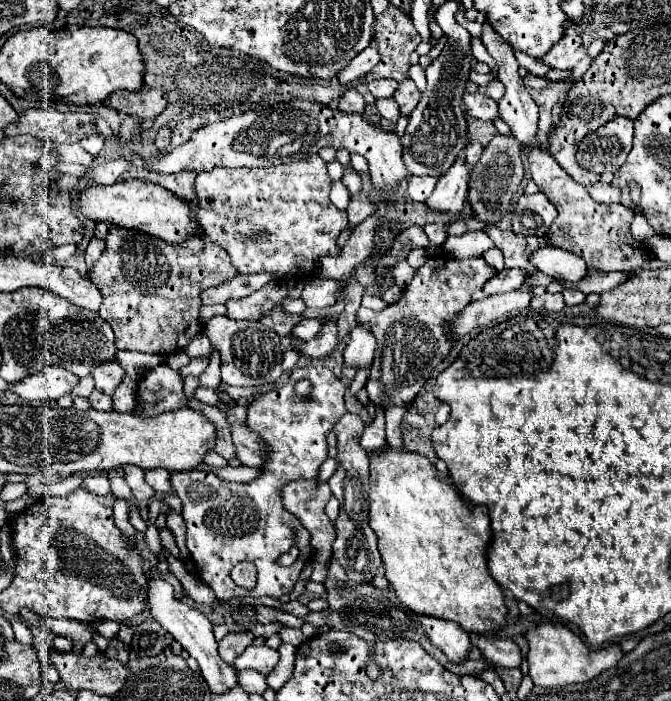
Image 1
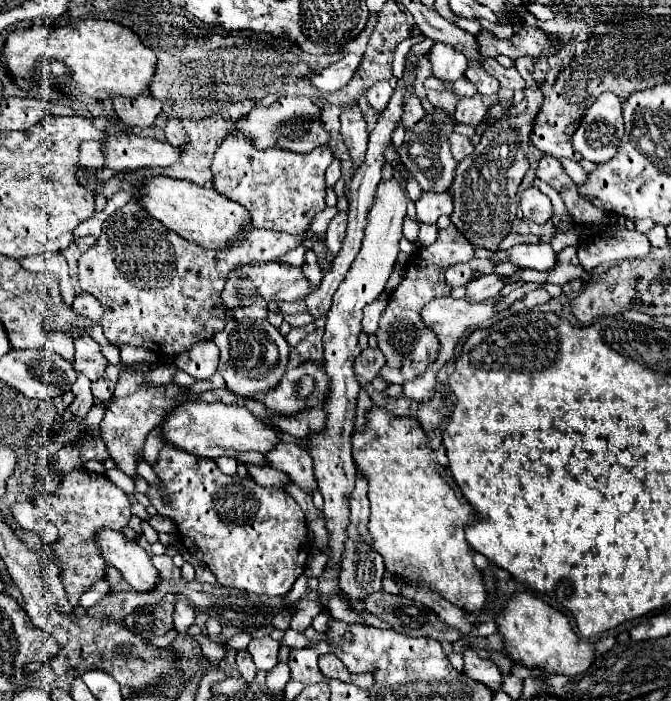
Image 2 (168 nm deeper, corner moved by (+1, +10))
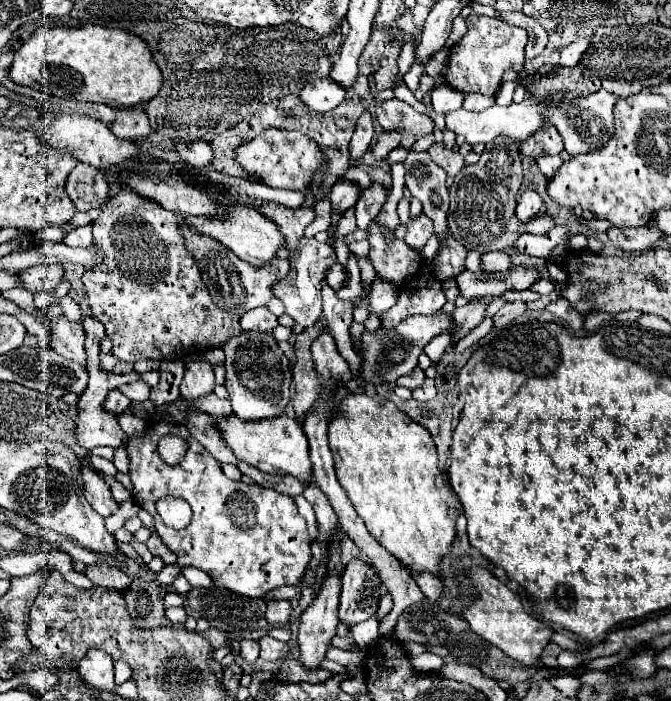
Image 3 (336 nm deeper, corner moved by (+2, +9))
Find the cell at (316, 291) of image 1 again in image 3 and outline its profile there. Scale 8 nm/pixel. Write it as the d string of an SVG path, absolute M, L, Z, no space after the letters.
M186 220L180 222L180 234L184 238L184 242L188 242L188 250L192 254L192 258L196 258L196 264L200 266L200 272L208 274L208 292L212 294L212 300L216 302L216 306L220 306L226 312L232 312L236 316L242 316L244 312L258 308L258 306L266 306L272 296L272 284L276 284L278 280L284 280L286 274L290 272L290 262L288 260L272 260L268 266L252 266L240 258L236 258L236 254L232 254L226 246L220 246L220 242L216 242L214 238L204 238L204 234L196 234L196 230L192 230L192 226L186 224Z

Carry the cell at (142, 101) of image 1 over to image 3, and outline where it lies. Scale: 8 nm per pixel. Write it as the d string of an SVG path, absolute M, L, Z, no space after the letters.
M124 108L116 112L116 122L110 126L112 134L122 140L140 140L148 136L150 132L150 122L144 110L140 108Z

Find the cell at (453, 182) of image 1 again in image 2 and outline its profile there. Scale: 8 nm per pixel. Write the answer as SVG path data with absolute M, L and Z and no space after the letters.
M451 191L421 193L415 207L417 207L417 219L421 223L435 223L441 215L453 213L453 195L451 195Z

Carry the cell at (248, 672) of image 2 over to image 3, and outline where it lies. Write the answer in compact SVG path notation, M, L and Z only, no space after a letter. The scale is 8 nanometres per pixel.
M242 640L240 642L240 656L246 660L246 662L256 662L258 660L258 654L260 654L260 646L258 642L254 640Z

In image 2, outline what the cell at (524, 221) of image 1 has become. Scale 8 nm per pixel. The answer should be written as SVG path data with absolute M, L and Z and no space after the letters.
M529 187L521 193L521 211L523 219L529 219L537 225L547 223L553 219L553 205L545 193L541 193L537 187Z

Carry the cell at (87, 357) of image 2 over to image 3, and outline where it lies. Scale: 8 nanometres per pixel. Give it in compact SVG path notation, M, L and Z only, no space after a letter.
M64 314L52 320L52 340L50 346L60 356L74 360L86 366L86 352L84 352L84 330L82 322L70 322Z

